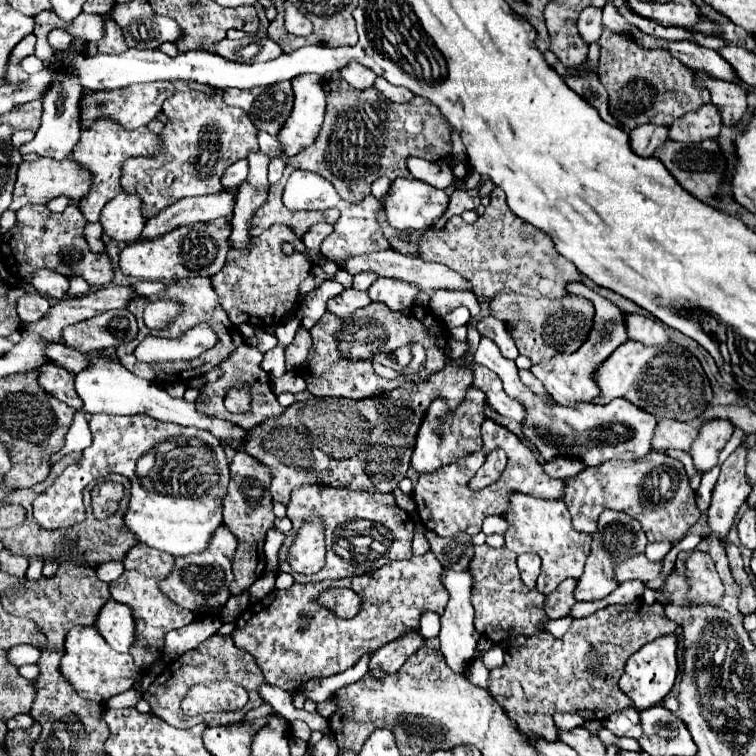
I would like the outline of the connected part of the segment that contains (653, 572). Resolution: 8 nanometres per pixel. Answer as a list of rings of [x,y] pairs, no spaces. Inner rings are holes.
[[[645,554],[631,556],[631,560],[623,560],[615,564],[615,580],[619,584],[627,580],[641,580],[641,582],[651,582],[659,576],[663,568],[663,562],[649,562]]]

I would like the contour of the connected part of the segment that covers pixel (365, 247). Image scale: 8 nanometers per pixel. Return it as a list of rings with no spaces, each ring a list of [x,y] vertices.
[[[367,196],[365,200],[361,200],[359,204],[349,204],[345,200],[341,200],[337,204],[341,218],[333,224],[333,232],[321,242],[321,252],[325,256],[331,256],[331,260],[341,262],[351,254],[367,254],[367,252],[377,252],[377,250],[387,250],[389,242],[383,238],[383,232],[375,220],[375,212],[377,208],[381,208],[381,200]]]

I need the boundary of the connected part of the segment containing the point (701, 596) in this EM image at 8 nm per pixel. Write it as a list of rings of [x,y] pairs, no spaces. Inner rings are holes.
[[[693,550],[693,554],[685,562],[685,576],[687,576],[687,604],[689,606],[701,606],[711,604],[719,606],[723,598],[723,584],[719,580],[719,574],[715,572],[711,556],[707,552]]]

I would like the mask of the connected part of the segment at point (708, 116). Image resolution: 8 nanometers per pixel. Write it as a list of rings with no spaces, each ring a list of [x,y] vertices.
[[[705,104],[669,124],[669,140],[691,144],[717,138],[721,130],[721,114],[713,104]]]

